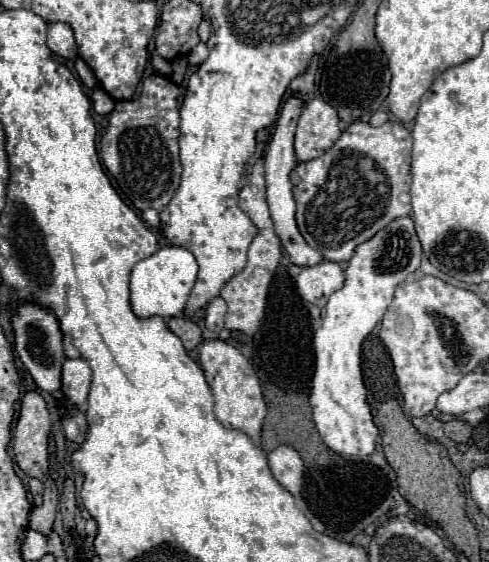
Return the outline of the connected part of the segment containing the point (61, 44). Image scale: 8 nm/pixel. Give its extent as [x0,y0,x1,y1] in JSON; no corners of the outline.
[48,22,78,60]

